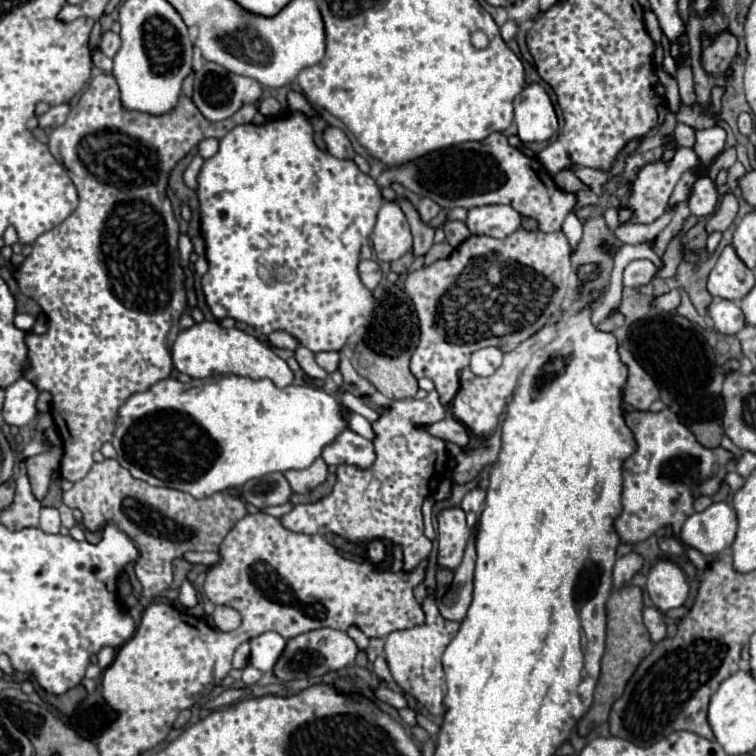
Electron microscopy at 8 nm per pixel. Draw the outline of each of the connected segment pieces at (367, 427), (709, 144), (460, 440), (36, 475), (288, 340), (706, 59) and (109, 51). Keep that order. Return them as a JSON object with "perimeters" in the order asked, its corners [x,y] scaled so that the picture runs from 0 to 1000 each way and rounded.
{"perimeters":[[[[464,548],[464,553],[459,553],[459,556],[464,556],[464,558],[462,558],[462,566],[464,566],[467,571],[478,574],[478,577],[485,579],[485,582],[493,582],[493,579],[496,579],[491,561],[488,561],[480,550],[475,550],[475,548]]],[[[946,167],[938,172],[922,172],[919,180],[922,180],[922,188],[917,198],[922,209],[930,214],[930,220],[935,220],[940,209],[948,206],[951,198],[956,198],[959,193],[959,172],[954,167]]],[[[591,550],[586,553],[583,558],[575,558],[575,561],[565,561],[565,563],[557,563],[562,571],[573,574],[575,579],[583,579],[589,585],[599,585],[604,590],[615,590],[620,585],[620,574],[618,574],[618,566],[604,558],[599,550]]],[[[70,590],[62,598],[36,608],[36,627],[38,627],[41,646],[44,646],[44,653],[46,653],[49,661],[54,661],[62,653],[67,627],[78,619],[81,603],[83,603],[83,593],[81,590]]],[[[361,439],[361,442],[356,442],[353,444],[353,450],[356,450],[356,455],[358,458],[364,458],[364,460],[380,460],[380,463],[390,463],[396,455],[393,455],[393,450],[385,444],[385,442],[380,442],[380,439]]],[[[956,42],[946,53],[930,53],[930,87],[938,98],[959,98],[975,69],[975,50]]],[[[144,40],[144,42],[136,42],[136,48],[134,48],[134,53],[131,53],[131,66],[134,66],[139,74],[149,77],[149,74],[155,71],[157,61],[160,61],[157,45],[152,45],[152,42],[147,42],[147,40]]]]}

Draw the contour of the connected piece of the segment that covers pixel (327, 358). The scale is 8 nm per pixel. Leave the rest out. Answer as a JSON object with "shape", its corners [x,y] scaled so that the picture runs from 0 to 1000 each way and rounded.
{"shape":[[[422,466],[417,468],[417,479],[433,492],[440,495],[448,487],[448,468],[446,466]]]}

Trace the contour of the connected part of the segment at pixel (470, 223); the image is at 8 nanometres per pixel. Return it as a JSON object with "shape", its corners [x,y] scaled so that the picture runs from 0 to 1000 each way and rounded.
{"shape":[[[634,272],[620,278],[615,291],[623,310],[639,310],[649,315],[671,315],[689,299],[689,286],[676,272]]]}

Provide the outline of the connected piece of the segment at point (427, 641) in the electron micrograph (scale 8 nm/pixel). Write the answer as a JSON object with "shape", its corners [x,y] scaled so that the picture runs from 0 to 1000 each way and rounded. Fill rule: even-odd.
{"shape":[[[573,788],[562,791],[560,810],[565,810],[562,825],[546,828],[541,833],[525,833],[509,844],[509,868],[512,868],[515,886],[520,892],[520,899],[528,905],[528,910],[544,918],[554,931],[560,931],[567,944],[583,947],[589,942],[586,937],[589,892],[583,881],[583,865],[589,854],[599,847],[599,839],[604,839],[607,823],[594,823],[583,817]]]}

